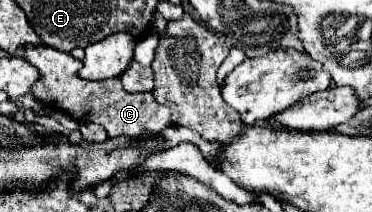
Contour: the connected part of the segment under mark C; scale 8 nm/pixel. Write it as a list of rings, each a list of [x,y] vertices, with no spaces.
[[[28,46],[24,50],[24,58],[38,68],[40,80],[32,86],[34,98],[44,102],[50,108],[62,108],[62,112],[72,112],[74,120],[78,122],[94,122],[106,128],[108,138],[116,136],[130,136],[138,138],[144,130],[150,134],[158,134],[164,128],[174,126],[170,120],[170,110],[160,106],[152,92],[140,92],[130,94],[122,88],[120,78],[108,78],[102,82],[90,82],[82,80],[78,76],[78,70],[82,68],[82,62],[76,60],[72,54],[64,54],[60,50],[54,50],[50,46]]]

